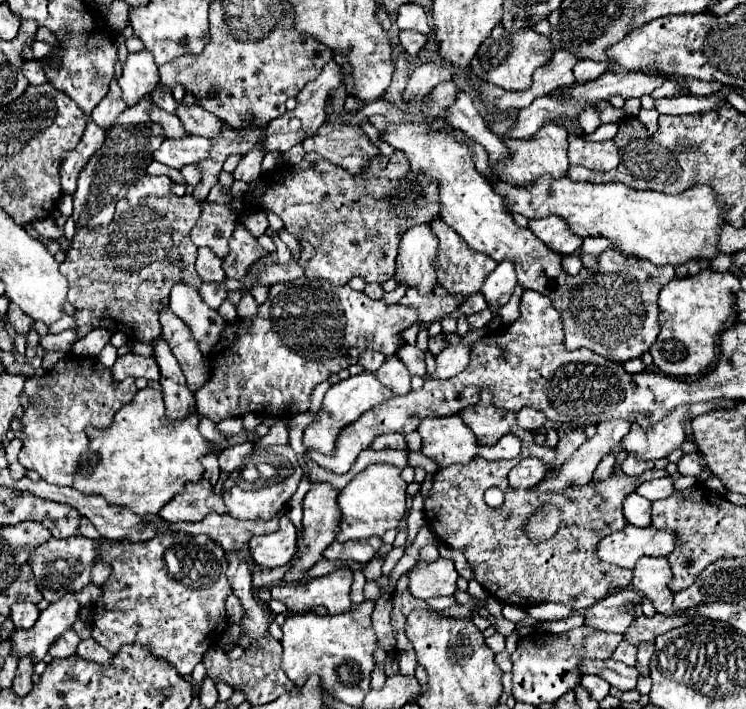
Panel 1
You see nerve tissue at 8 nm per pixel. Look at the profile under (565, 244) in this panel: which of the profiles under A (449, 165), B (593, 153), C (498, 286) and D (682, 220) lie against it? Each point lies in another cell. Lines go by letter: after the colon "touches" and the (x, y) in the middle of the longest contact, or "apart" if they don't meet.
A: touches (542, 242)
B: apart
C: apart
D: touches (564, 221)

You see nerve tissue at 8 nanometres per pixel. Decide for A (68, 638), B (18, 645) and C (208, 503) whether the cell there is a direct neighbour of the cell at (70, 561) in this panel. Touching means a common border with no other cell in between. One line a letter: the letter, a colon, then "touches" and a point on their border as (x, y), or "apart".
A: apart
B: touches (63, 595)
C: apart

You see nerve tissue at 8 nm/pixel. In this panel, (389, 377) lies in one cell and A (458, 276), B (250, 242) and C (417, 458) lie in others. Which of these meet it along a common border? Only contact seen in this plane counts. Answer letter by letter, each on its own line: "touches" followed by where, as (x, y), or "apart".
A: apart
B: apart
C: apart

